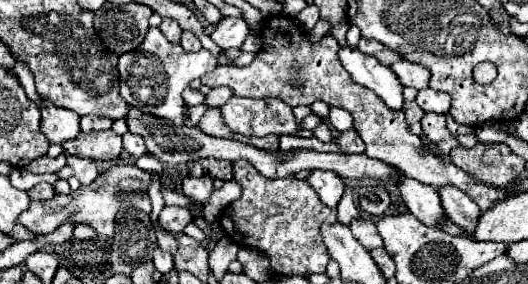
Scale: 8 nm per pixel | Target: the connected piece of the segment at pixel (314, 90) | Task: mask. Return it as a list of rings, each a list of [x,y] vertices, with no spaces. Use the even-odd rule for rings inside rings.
[[[270,17],[266,21],[266,35],[264,45],[254,63],[248,67],[235,67],[229,65],[218,65],[214,71],[204,75],[200,79],[208,87],[220,87],[228,85],[234,89],[238,97],[280,97],[290,107],[296,105],[312,105],[314,101],[324,101],[332,107],[342,107],[352,113],[354,127],[360,133],[360,137],[366,143],[366,155],[372,159],[380,159],[392,167],[396,167],[404,175],[414,175],[414,179],[420,179],[420,183],[428,183],[432,187],[442,185],[454,185],[460,191],[464,191],[472,201],[478,203],[478,207],[484,211],[496,199],[504,199],[510,193],[488,187],[472,179],[462,169],[454,167],[452,163],[446,163],[442,157],[430,153],[422,139],[412,135],[408,131],[408,123],[404,121],[402,111],[392,111],[384,107],[384,101],[370,89],[358,85],[352,81],[348,71],[338,59],[338,47],[332,35],[324,35],[320,43],[308,43],[304,35],[300,33],[300,27],[296,29],[294,23],[290,23],[288,17]]]

